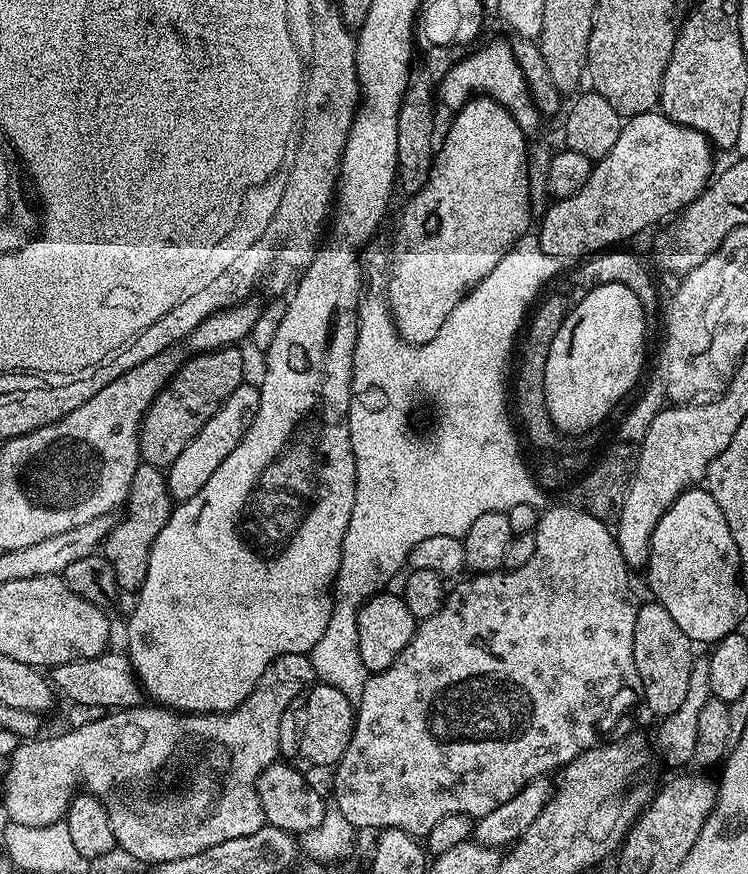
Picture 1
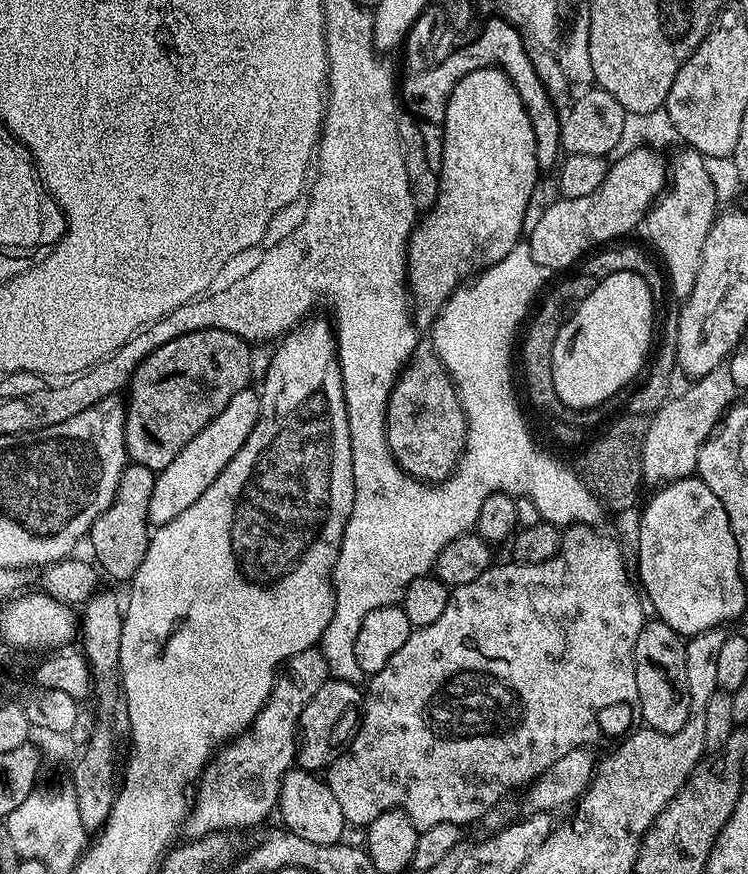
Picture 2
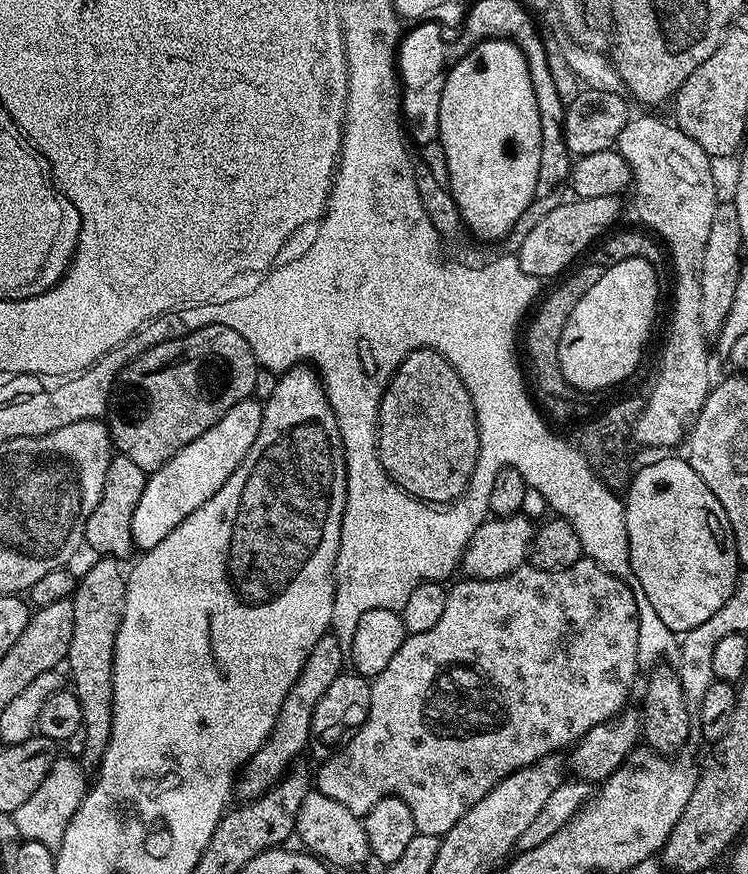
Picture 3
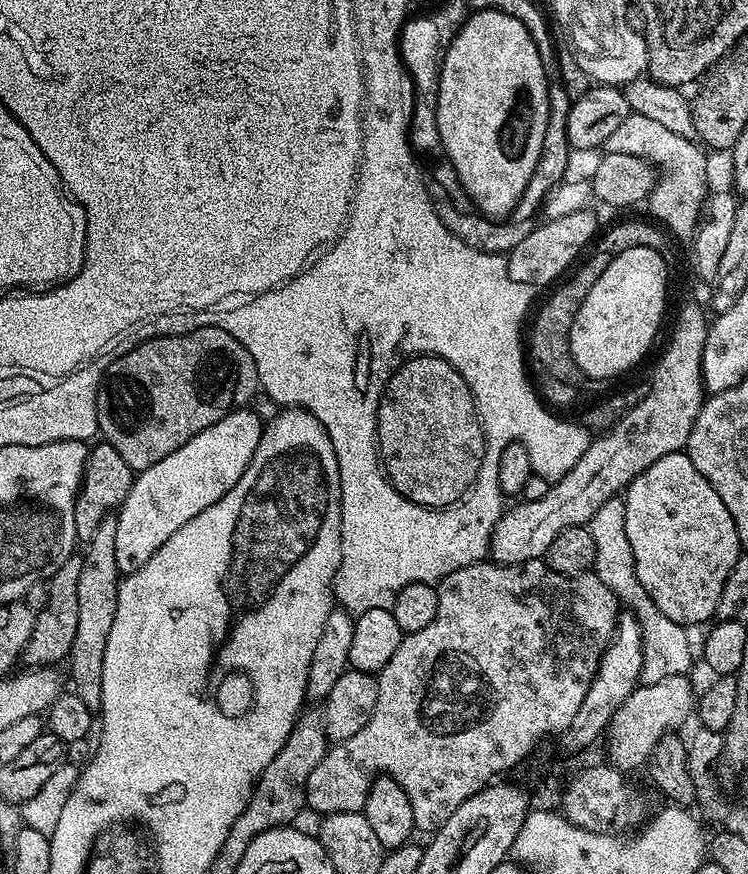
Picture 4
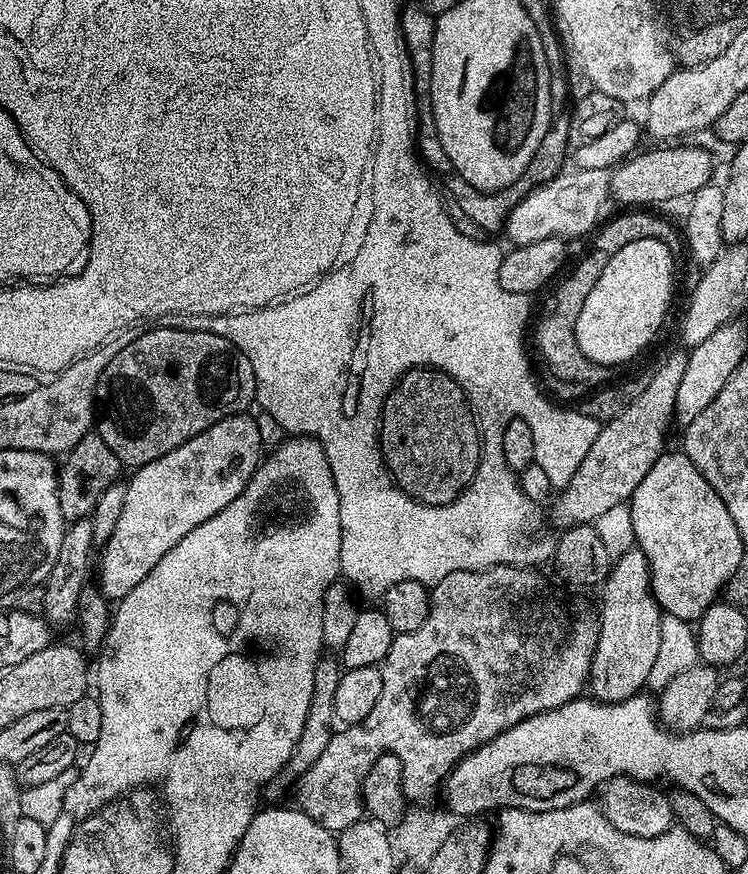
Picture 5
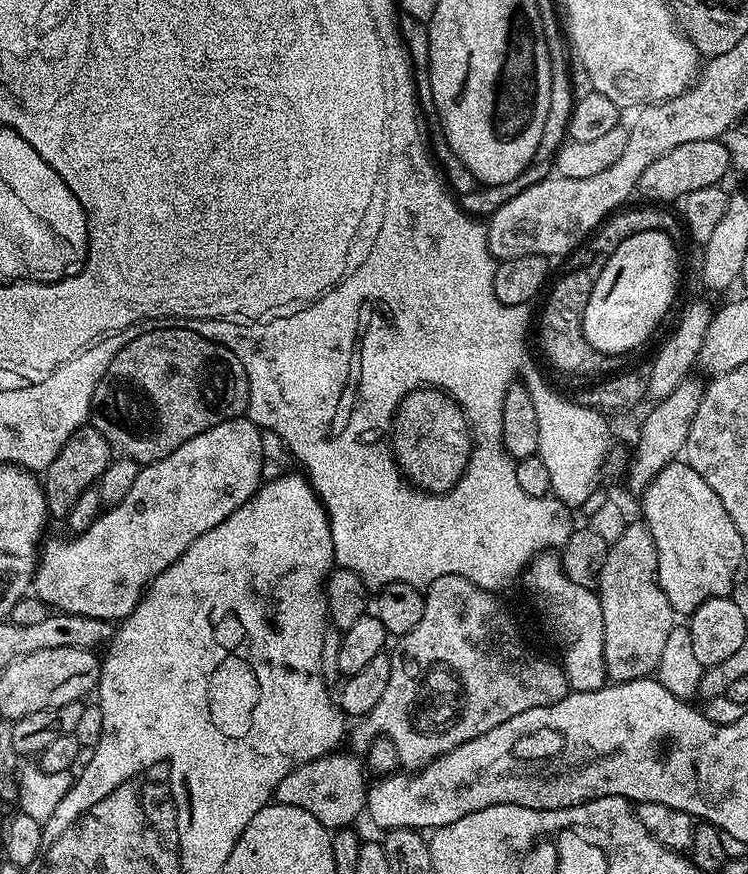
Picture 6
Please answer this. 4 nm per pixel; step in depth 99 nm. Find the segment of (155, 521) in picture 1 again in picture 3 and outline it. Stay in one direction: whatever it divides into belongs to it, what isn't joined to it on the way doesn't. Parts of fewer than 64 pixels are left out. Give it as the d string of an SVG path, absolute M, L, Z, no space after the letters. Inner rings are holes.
M113 455L110 466L106 470L106 484L102 486L102 498L98 506L86 518L84 527L84 544L92 547L100 556L125 558L134 552L130 522L134 518L134 510L138 506L138 498L142 498L142 490L146 486L148 476L130 458Z

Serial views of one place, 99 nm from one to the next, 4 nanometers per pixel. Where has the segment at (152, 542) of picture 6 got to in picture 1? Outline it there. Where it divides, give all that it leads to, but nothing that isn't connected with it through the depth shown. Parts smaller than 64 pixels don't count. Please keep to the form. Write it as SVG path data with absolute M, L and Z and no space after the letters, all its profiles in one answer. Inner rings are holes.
M245 382L238 386L238 390L234 390L234 394L230 394L230 398L226 398L226 402L222 402L218 414L214 414L214 418L210 418L210 422L206 422L206 426L198 430L190 446L186 446L186 450L182 450L182 454L178 454L178 458L174 458L174 462L166 470L168 493L172 495L173 501L194 498L194 494L198 494L198 490L206 486L206 481L214 474L214 470L218 470L218 466L226 462L230 450L234 450L234 446L242 442L246 430L250 430L254 418L258 418L259 401L259 387L255 383Z

